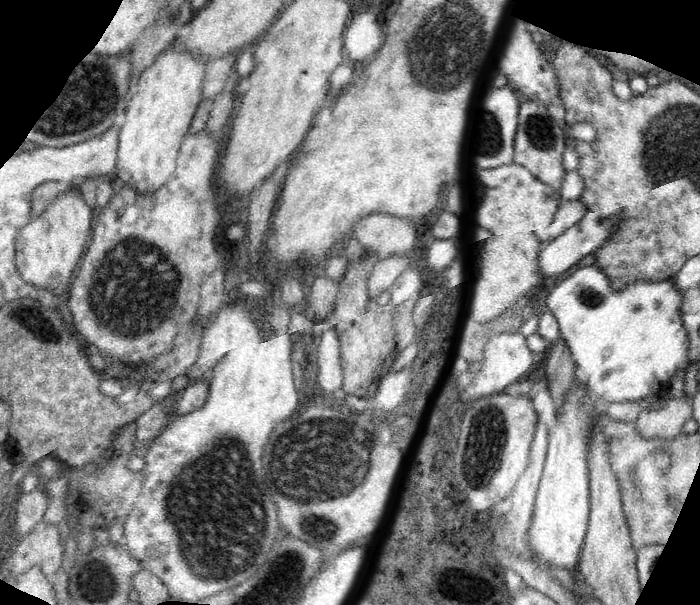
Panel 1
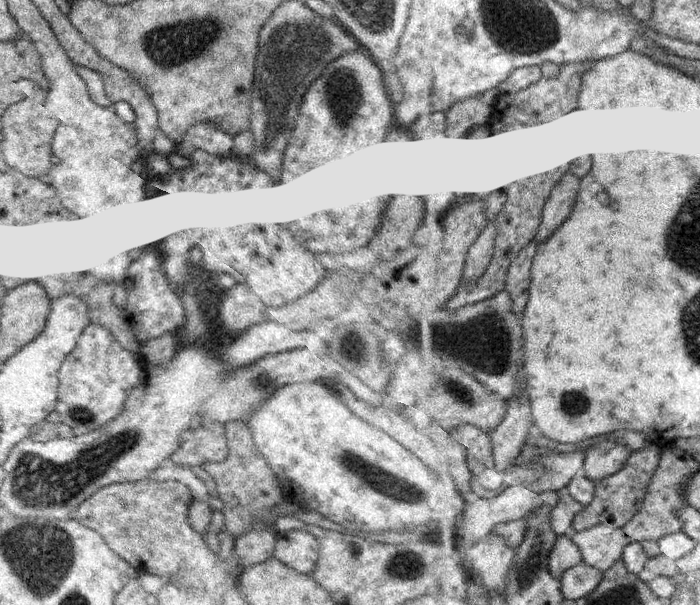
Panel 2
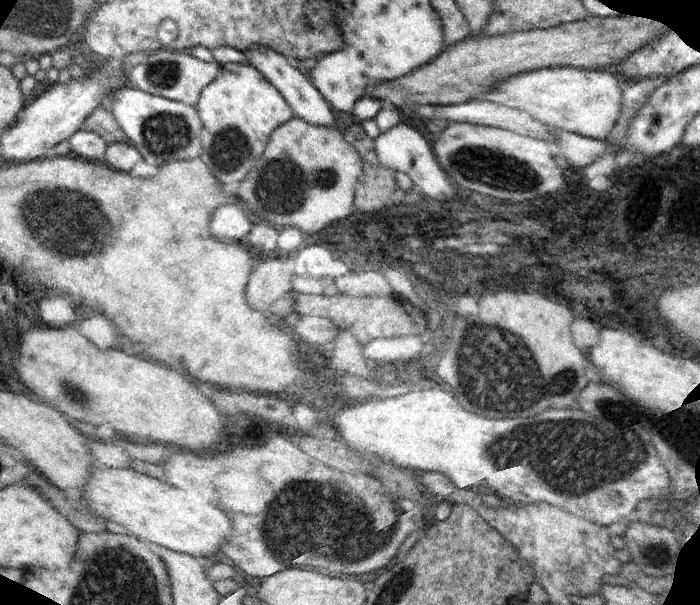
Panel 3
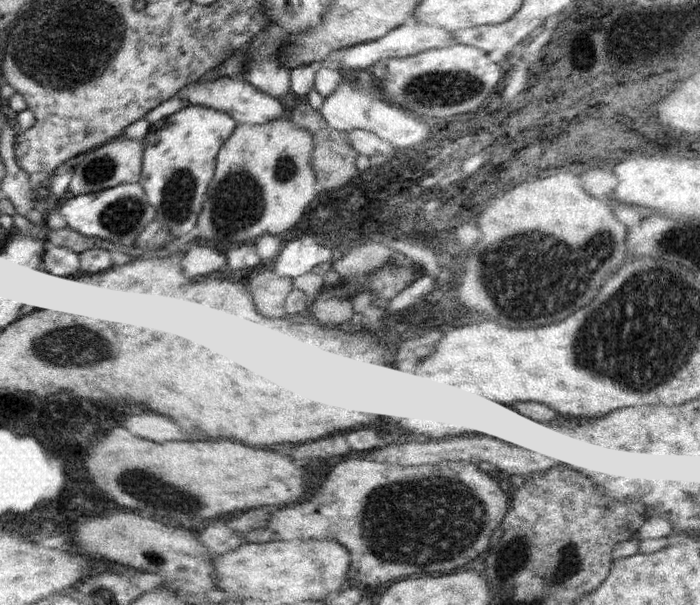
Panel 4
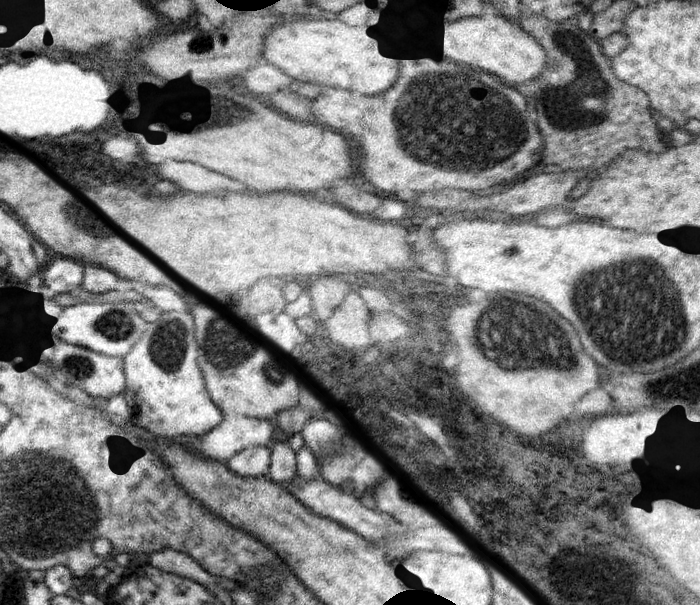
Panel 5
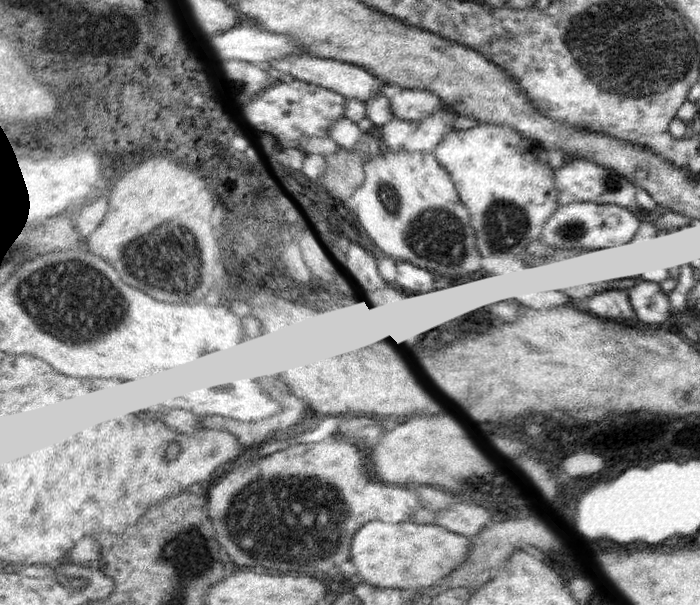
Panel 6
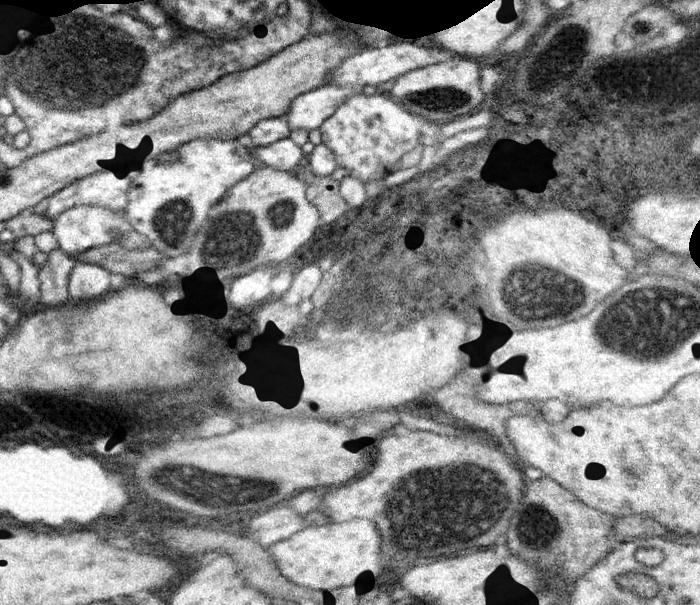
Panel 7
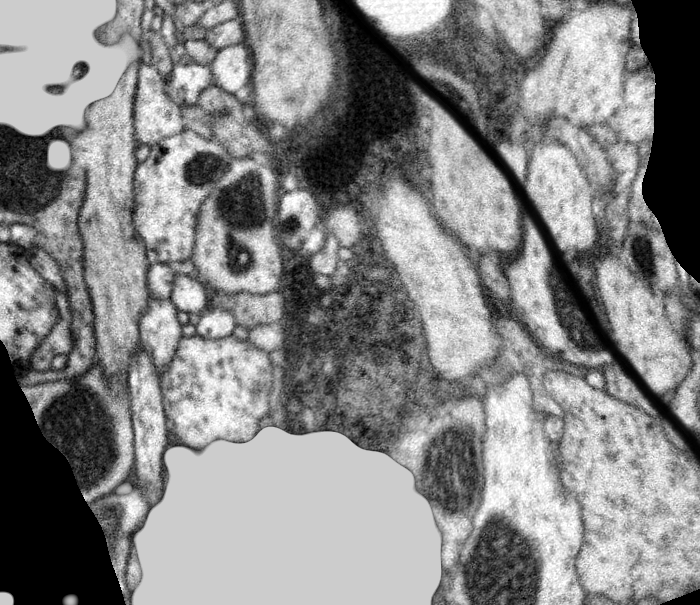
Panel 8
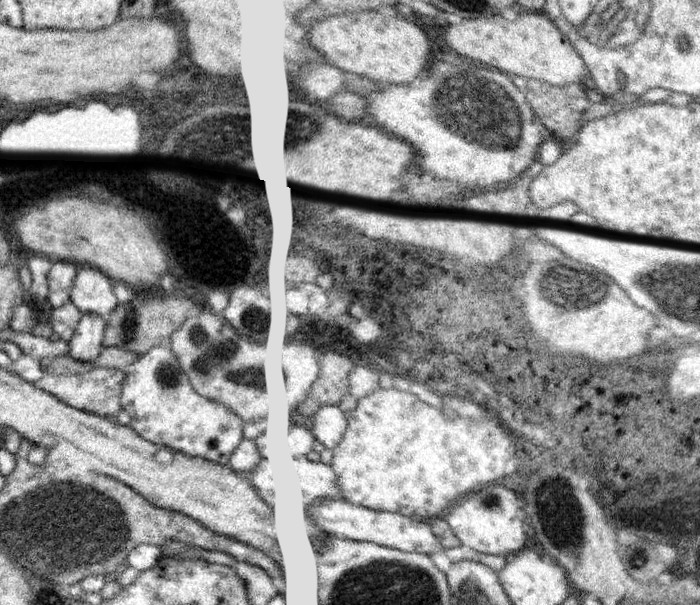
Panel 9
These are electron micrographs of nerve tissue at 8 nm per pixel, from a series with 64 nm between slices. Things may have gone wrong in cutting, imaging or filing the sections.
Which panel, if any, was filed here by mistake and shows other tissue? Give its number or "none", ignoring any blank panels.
2

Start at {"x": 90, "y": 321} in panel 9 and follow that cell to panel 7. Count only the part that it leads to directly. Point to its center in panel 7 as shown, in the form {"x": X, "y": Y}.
{"x": 84, "y": 227}

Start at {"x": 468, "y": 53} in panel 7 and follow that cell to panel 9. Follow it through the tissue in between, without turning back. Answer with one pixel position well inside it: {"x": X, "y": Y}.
{"x": 536, "y": 586}

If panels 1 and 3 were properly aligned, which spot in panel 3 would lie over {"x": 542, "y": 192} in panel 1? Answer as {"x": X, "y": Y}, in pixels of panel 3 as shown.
{"x": 225, "y": 77}

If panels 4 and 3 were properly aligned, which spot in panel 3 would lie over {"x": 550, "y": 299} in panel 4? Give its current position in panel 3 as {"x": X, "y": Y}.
{"x": 508, "y": 399}

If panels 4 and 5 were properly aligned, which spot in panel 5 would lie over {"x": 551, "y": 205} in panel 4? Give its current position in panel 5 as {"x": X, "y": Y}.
{"x": 517, "y": 400}

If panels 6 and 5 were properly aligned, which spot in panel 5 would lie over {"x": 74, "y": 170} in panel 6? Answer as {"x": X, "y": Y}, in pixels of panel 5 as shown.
{"x": 616, "y": 450}

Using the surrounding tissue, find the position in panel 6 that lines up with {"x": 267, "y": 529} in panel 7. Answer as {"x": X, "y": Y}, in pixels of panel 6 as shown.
{"x": 461, "y": 521}

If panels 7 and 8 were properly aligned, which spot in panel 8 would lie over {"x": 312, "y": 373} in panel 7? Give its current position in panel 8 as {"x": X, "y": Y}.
{"x": 405, "y": 230}

